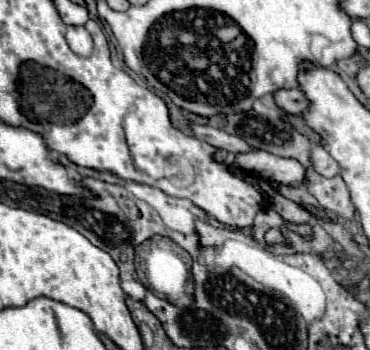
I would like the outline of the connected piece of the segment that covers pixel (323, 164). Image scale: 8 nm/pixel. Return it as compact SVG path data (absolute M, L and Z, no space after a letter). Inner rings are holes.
M316 145L312 149L312 165L314 165L314 171L320 173L322 177L334 177L340 173L340 167L338 163L332 159L332 155L322 147L322 145Z

